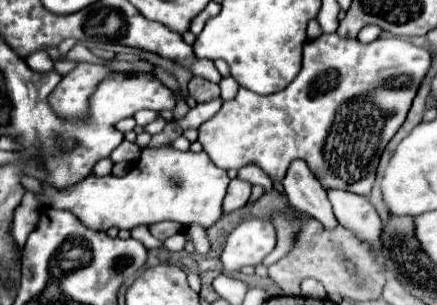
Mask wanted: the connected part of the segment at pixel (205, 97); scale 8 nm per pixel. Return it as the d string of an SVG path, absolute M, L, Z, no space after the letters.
M193 77L189 81L189 95L197 101L197 103L207 103L207 101L213 101L219 97L219 85L215 83L209 83L205 79L197 79Z

